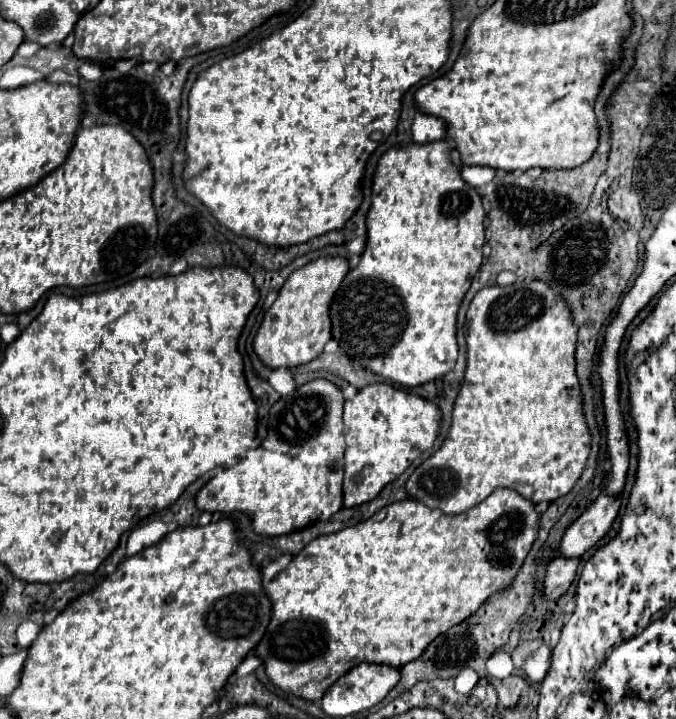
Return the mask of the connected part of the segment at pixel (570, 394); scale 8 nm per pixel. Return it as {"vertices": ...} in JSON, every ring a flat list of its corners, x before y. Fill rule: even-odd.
{"vertices":[[528,279,528,281,520,281,514,285,490,285,484,287,476,293,476,297,472,299,470,307,468,307,468,363,466,363,466,375,464,375,464,383,462,389,458,393,458,399,454,403,454,417,452,417,452,427,450,433,444,441,444,445,430,457,426,459,420,467,416,467,416,471,412,473,412,477,406,483,406,491,412,499,426,503,432,509,440,509,444,513,462,513,478,503,482,503,496,487,508,487,518,491,524,499,530,499,534,503,540,501,556,501,558,497,564,497,572,491,574,483,580,479,586,461,590,457,590,429,588,429,588,421,584,417,584,409,582,409,582,389,580,389,580,381,576,375,576,339,578,339,578,325,572,319,572,311,568,307,568,301,556,293,548,283,544,281,536,281,536,279]]}

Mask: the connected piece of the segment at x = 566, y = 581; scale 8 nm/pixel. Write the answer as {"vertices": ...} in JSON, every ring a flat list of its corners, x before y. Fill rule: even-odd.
{"vertices":[[560,555,548,565,548,569,546,569,546,583,544,583,546,599,554,601,554,599,558,599,560,595,564,595,568,591,570,583,576,577,578,565,580,565,580,559,560,557]]}

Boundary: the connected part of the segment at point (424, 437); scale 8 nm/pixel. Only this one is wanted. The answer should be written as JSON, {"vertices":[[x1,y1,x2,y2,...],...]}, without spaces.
{"vertices":[[372,383,360,389,354,399,346,401,344,425,344,507,354,507,372,501,388,483,400,477,418,455,432,449,442,427,442,411,436,403,396,389,390,383]]}

